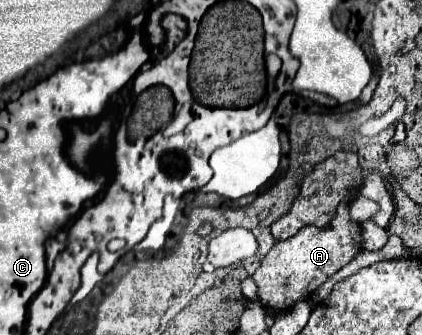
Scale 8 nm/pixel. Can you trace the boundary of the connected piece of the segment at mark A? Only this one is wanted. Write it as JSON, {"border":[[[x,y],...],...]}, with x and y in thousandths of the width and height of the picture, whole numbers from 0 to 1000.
{"border":[[[808,606],[799,618],[799,642],[789,648],[775,684],[723,678],[709,684],[709,696],[699,696],[694,707],[656,719],[642,737],[642,749],[623,767],[618,797],[595,827],[614,857],[614,893],[628,916],[680,928],[694,916],[699,899],[737,887],[742,869],[770,845],[775,827],[818,797],[851,749],[855,749],[855,678],[851,666],[832,660],[827,618]]]}

